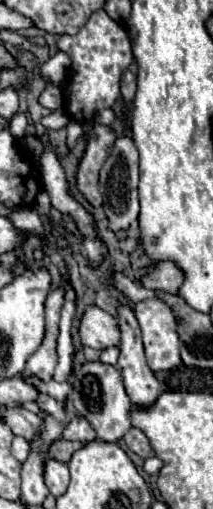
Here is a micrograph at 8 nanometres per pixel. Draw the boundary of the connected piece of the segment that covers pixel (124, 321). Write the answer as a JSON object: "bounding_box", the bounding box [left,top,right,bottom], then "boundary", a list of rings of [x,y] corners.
{"bounding_box":[117,306,161,408],"boundary":[[[125,306],[117,310],[121,326],[121,354],[117,360],[117,370],[121,372],[125,392],[131,398],[131,404],[135,408],[149,408],[161,394],[159,382],[145,362],[141,330],[133,310]]]}

